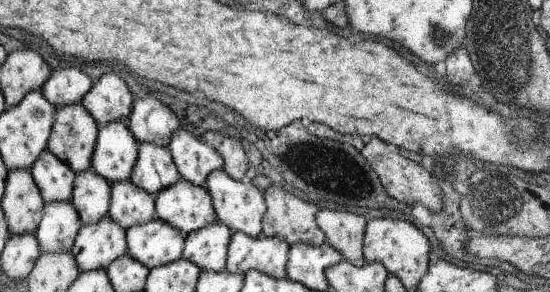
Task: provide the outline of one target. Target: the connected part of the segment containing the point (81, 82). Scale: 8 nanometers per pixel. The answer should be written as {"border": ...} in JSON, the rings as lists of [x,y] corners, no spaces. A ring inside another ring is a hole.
{"border":[[[58,68],[54,70],[52,78],[46,80],[41,90],[57,110],[68,104],[83,103],[82,98],[90,92],[92,84],[90,76],[80,72],[78,68]]]}

